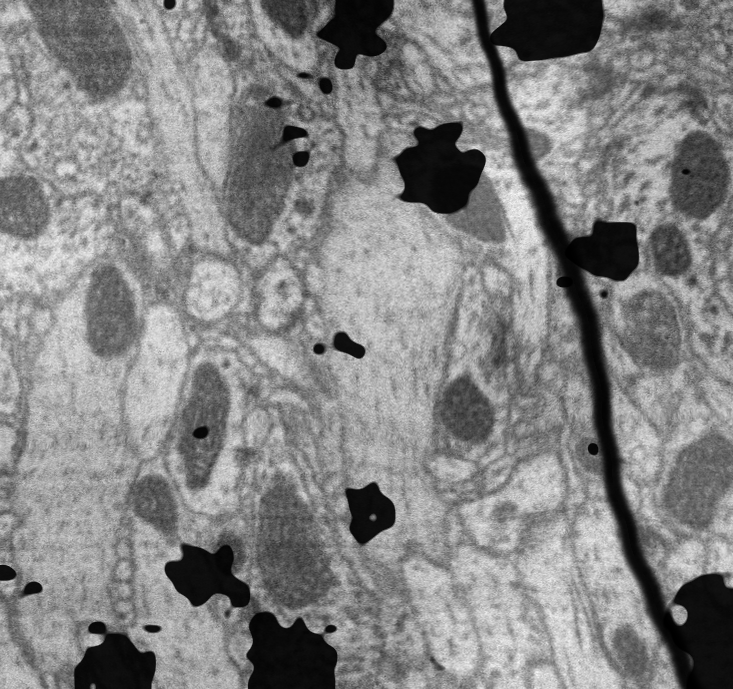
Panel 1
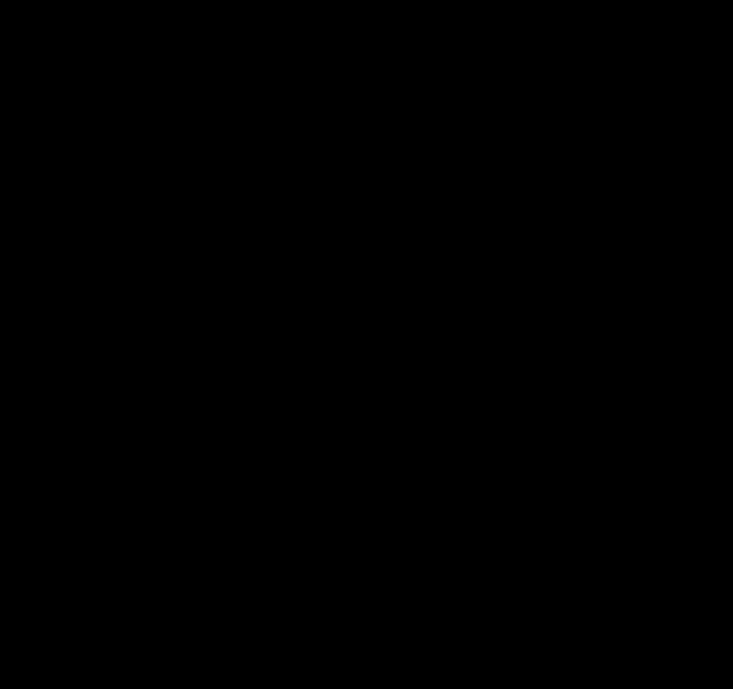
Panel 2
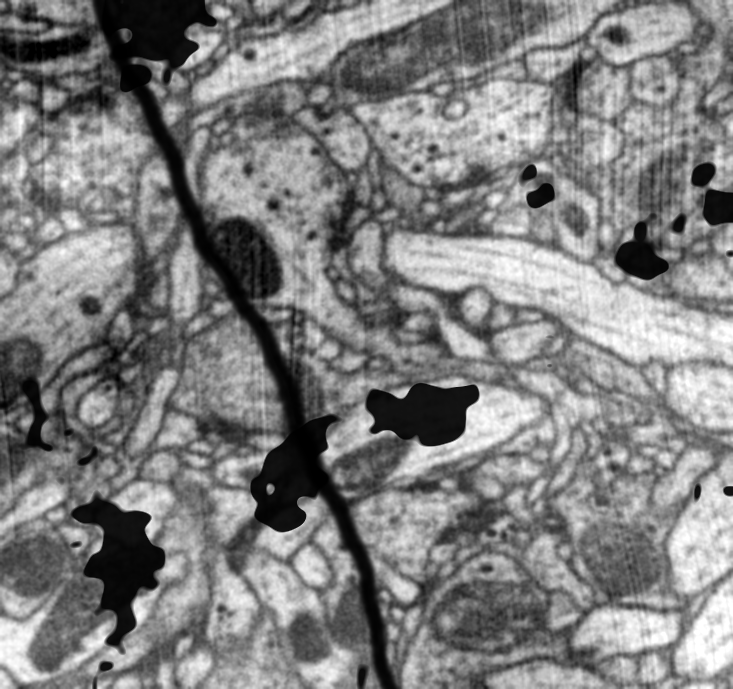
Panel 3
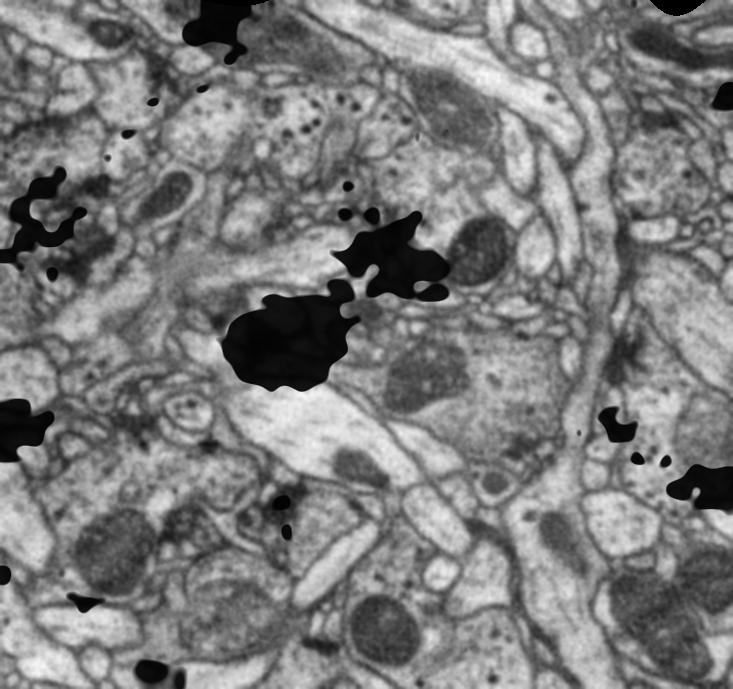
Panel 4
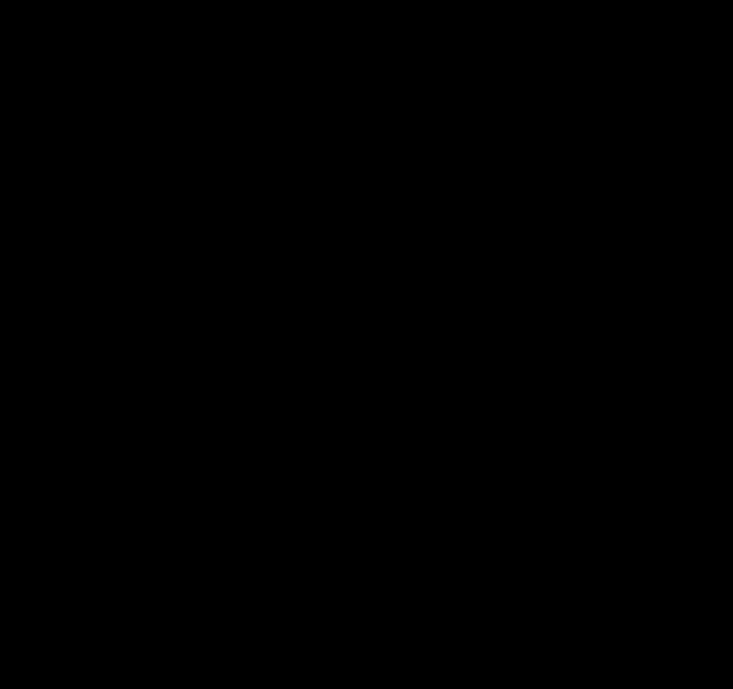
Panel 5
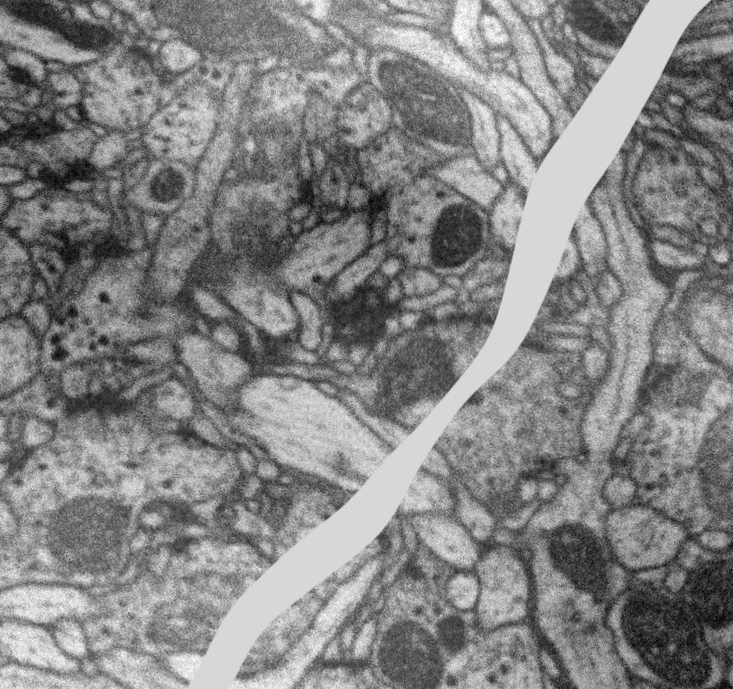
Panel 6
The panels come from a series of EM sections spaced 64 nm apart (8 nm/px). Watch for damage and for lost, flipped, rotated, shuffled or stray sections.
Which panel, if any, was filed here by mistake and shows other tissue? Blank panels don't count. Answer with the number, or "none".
1

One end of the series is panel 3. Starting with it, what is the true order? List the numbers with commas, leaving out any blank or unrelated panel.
3, 4, 6

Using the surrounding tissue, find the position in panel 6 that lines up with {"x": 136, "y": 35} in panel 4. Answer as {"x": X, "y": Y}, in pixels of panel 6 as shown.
{"x": 123, "y": 38}

